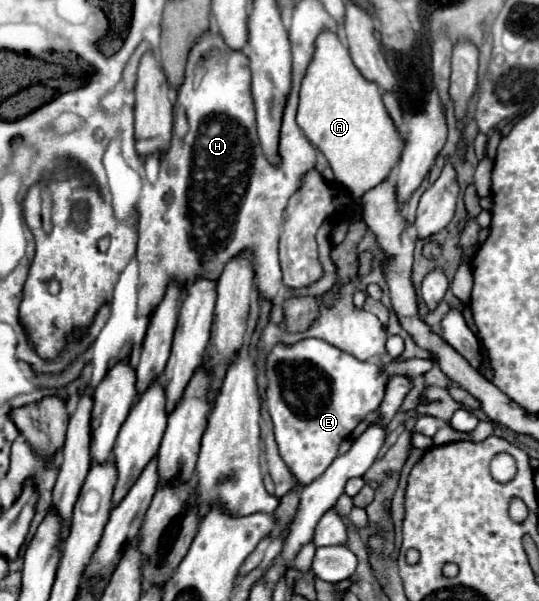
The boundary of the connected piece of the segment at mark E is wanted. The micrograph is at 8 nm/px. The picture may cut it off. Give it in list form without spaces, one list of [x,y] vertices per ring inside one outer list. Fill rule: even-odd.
[[[304,338],[296,344],[284,344],[278,342],[268,358],[266,358],[266,406],[270,412],[270,418],[274,422],[274,434],[280,448],[282,460],[288,464],[292,474],[300,484],[314,482],[338,455],[338,446],[351,435],[358,422],[368,414],[374,412],[382,398],[386,384],[392,376],[406,374],[406,376],[420,376],[432,368],[432,360],[394,360],[388,364],[372,364],[372,362],[360,362],[352,358],[350,354],[344,354],[342,350],[336,350],[332,344],[316,338]]]

